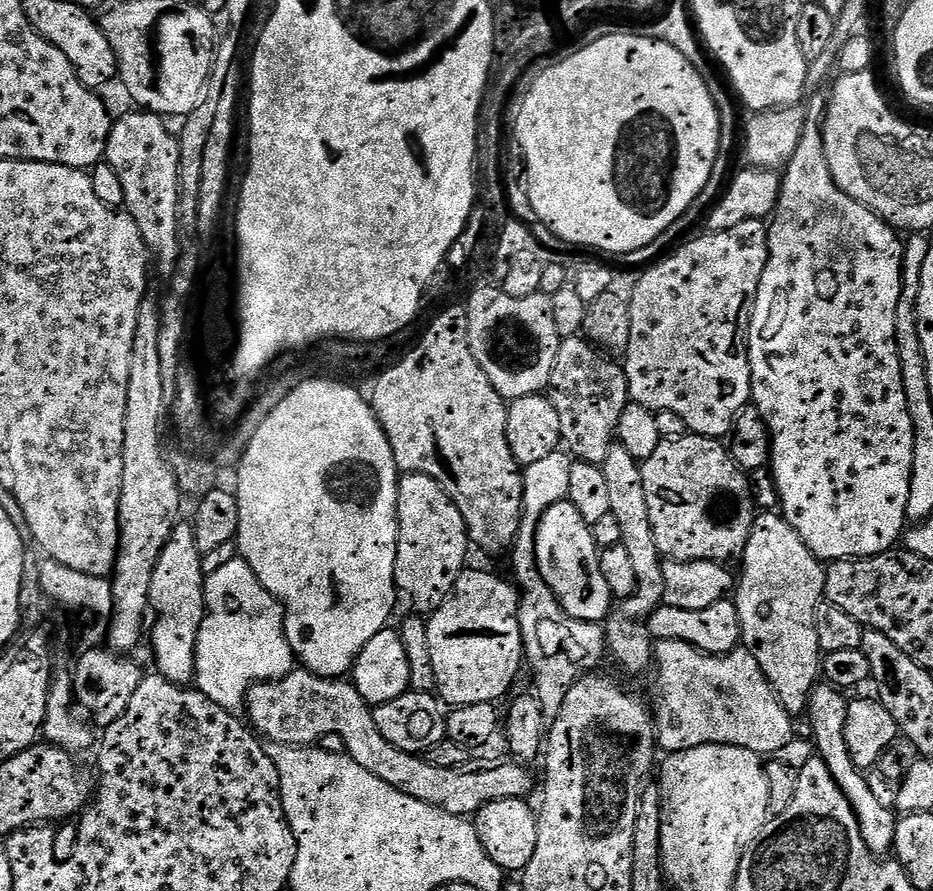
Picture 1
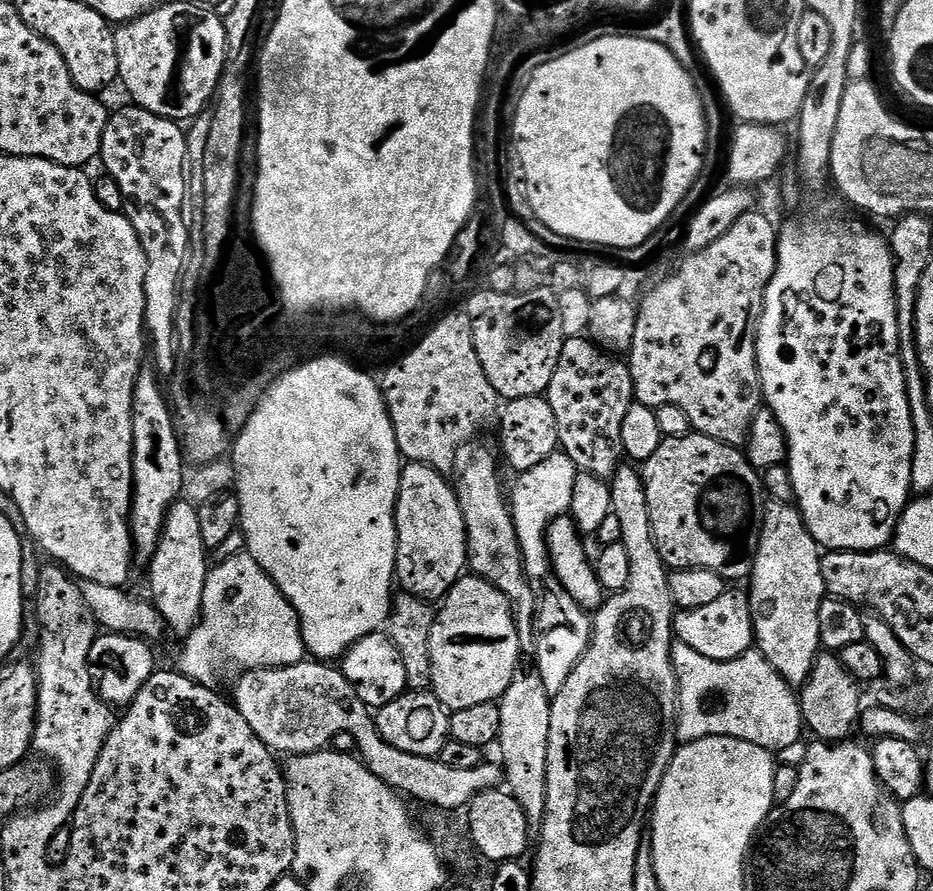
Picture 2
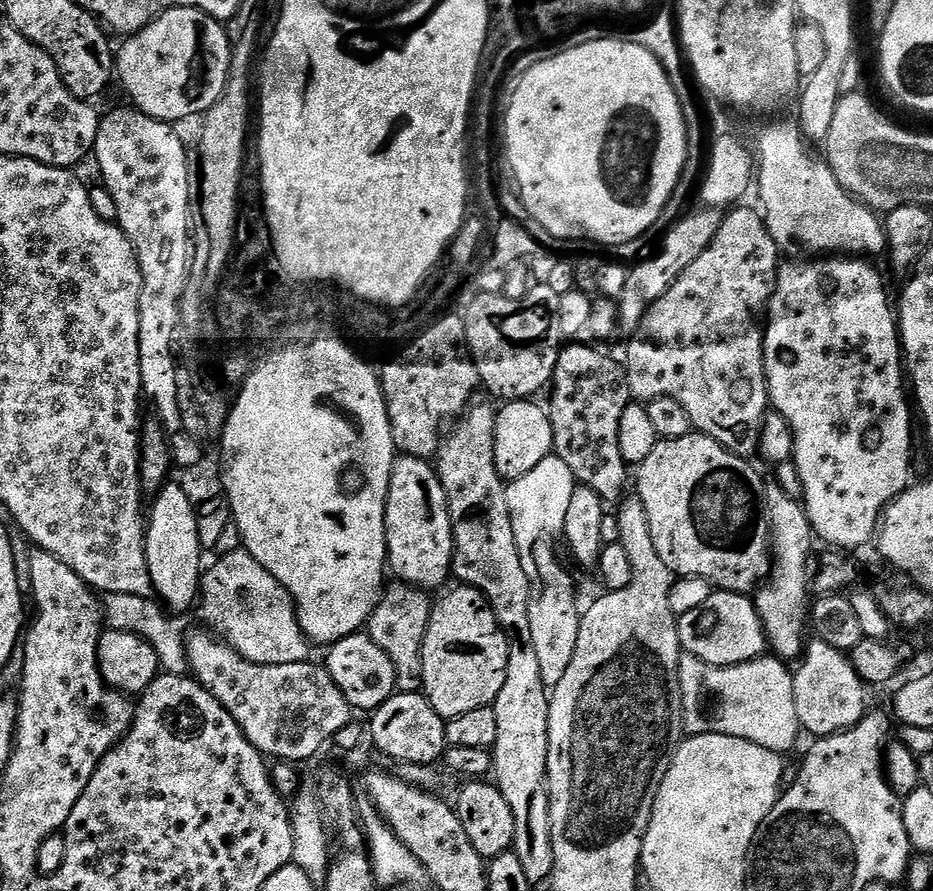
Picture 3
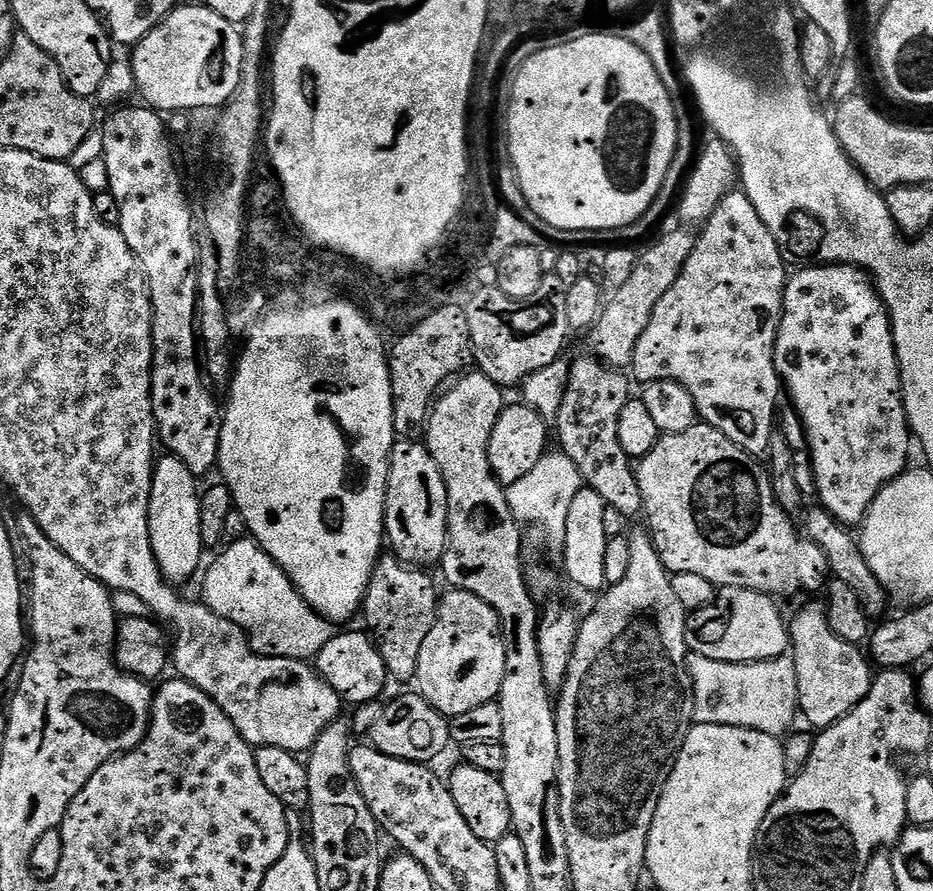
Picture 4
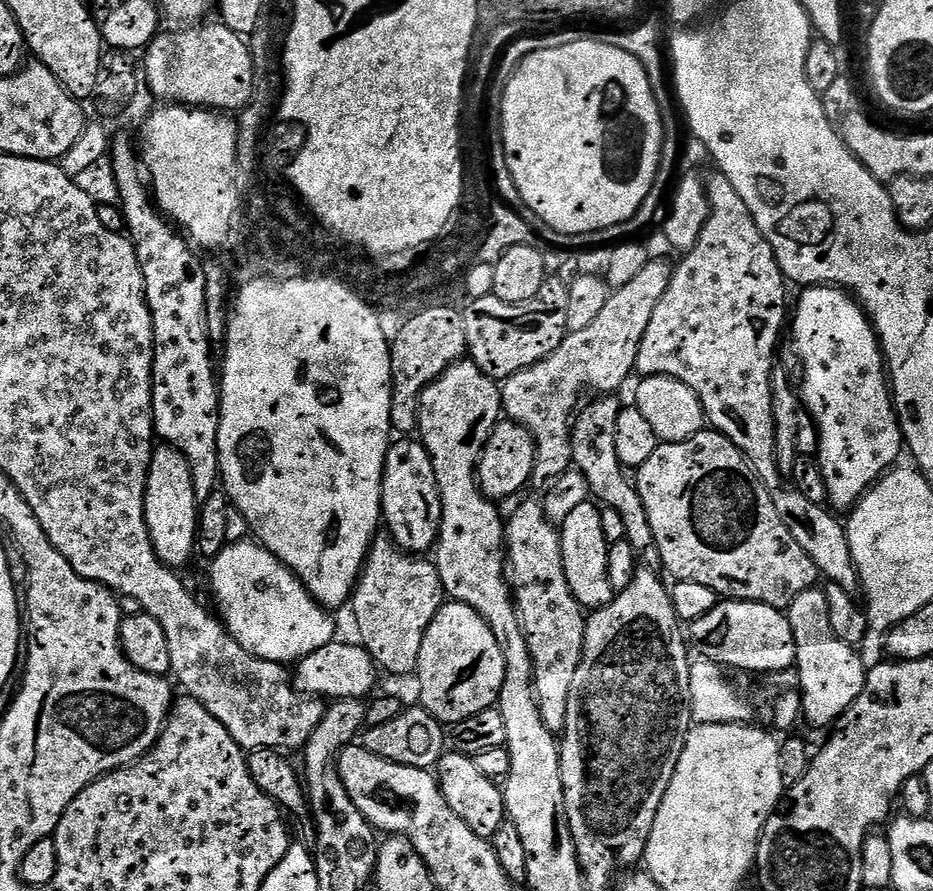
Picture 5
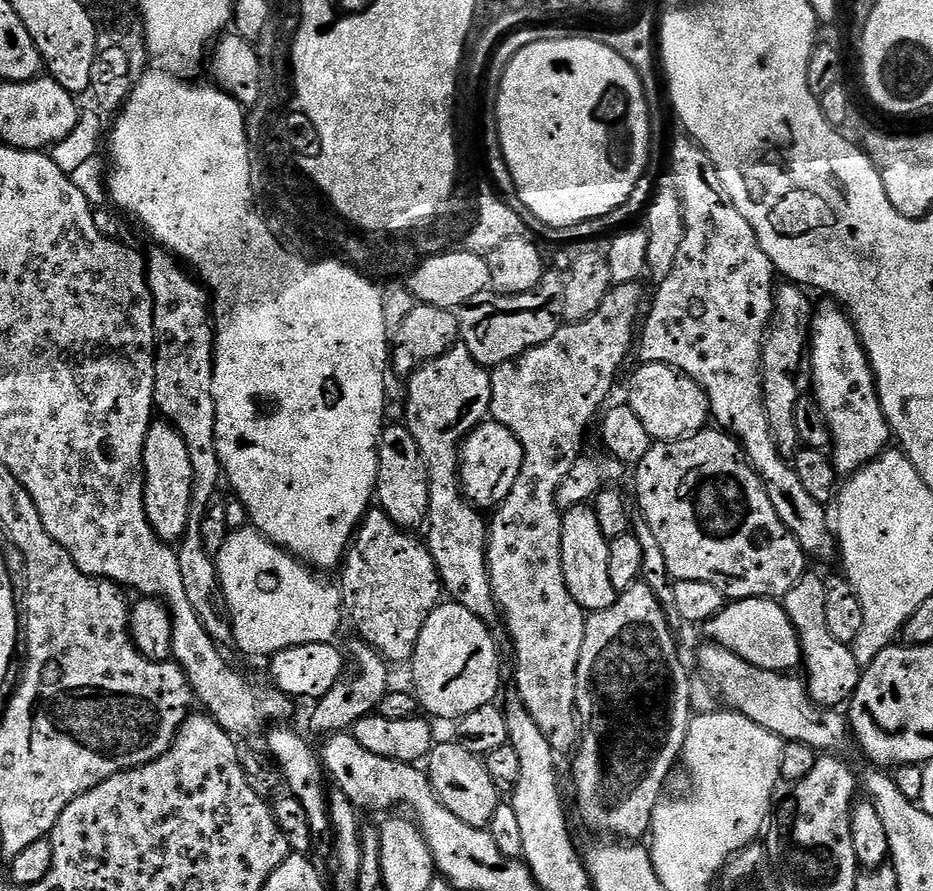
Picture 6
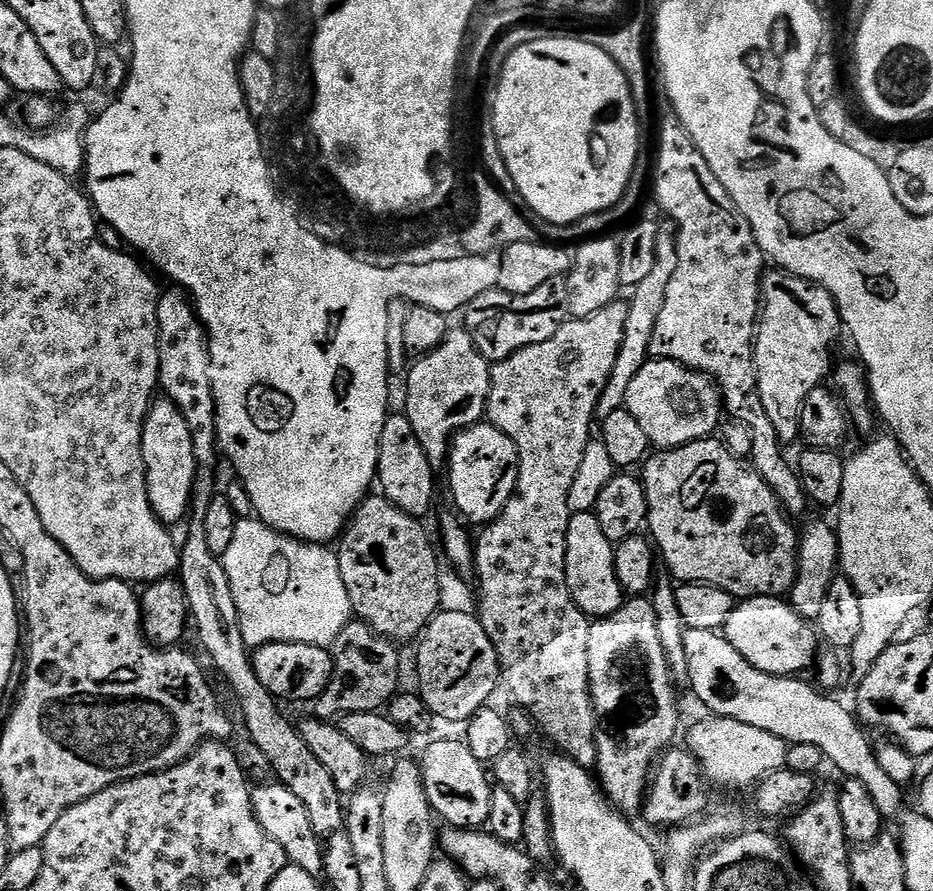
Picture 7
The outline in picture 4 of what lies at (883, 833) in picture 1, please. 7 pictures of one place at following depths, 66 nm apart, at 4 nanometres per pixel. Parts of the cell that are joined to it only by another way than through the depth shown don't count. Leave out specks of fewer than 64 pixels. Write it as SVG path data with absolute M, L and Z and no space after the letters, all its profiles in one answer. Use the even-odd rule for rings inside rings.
M823 603L798 609L796 617L788 624L788 634L790 655L798 678L799 715L803 719L805 716L816 730L829 728L834 722L846 718L846 714L850 714L850 710L870 694L873 665L857 645L838 638L838 634L830 630L828 610Z

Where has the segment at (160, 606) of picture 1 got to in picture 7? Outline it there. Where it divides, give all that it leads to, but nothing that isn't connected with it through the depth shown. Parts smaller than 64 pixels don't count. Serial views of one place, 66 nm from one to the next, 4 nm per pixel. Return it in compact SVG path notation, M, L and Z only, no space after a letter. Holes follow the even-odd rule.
M167 398L153 399L144 419L142 430L142 458L146 466L148 497L154 514L165 526L173 526L189 515L192 503L192 487L196 484L196 459L194 442L190 438L190 426L186 418Z

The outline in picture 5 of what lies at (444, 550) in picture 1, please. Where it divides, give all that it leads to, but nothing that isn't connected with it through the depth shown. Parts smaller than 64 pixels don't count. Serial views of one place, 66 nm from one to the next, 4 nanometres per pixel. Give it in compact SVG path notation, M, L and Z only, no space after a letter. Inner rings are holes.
M400 438L389 443L384 463L382 482L382 520L390 531L391 539L409 554L424 554L433 547L440 532L442 500L438 494L438 482L434 478L434 466L430 454L416 438Z

